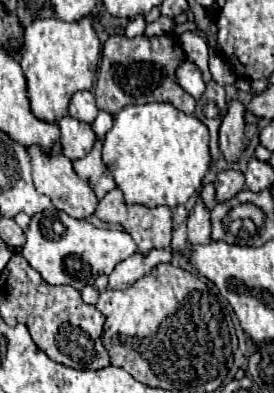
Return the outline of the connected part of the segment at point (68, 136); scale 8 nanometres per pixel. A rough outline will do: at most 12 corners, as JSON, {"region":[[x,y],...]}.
{"region":[[60,120],[62,154],[86,156],[96,134],[90,124]]}

